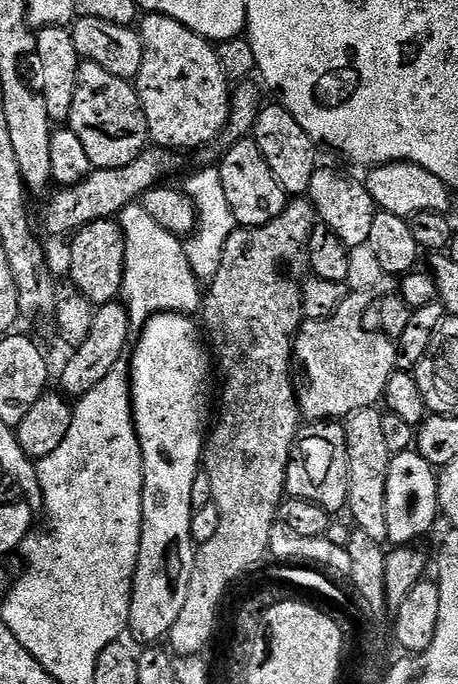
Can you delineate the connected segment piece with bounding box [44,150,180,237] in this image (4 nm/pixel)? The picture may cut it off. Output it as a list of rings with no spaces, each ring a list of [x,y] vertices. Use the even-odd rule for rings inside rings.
[[[146,150],[137,160],[121,168],[93,170],[81,184],[74,188],[60,188],[48,200],[48,213],[44,224],[52,236],[75,234],[95,220],[111,220],[119,217],[127,204],[134,204],[148,189],[157,187],[163,176],[168,176],[179,166],[179,155],[168,150]]]

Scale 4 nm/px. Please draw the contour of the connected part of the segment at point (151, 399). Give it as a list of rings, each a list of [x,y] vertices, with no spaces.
[[[162,312],[155,316],[148,317],[142,325],[144,333],[140,336],[140,341],[136,344],[136,349],[132,352],[132,360],[130,359],[130,379],[132,382],[132,418],[136,425],[136,436],[140,439],[140,453],[143,462],[143,522],[140,527],[139,556],[136,563],[135,574],[132,577],[132,596],[131,606],[129,608],[129,627],[130,630],[140,636],[144,632],[144,638],[148,644],[154,644],[158,639],[165,639],[171,632],[174,622],[177,621],[179,609],[173,608],[176,602],[174,594],[176,592],[176,582],[182,570],[182,552],[180,550],[180,542],[182,538],[189,539],[191,537],[191,522],[194,509],[191,504],[191,490],[194,488],[195,480],[201,475],[202,461],[204,458],[204,445],[206,443],[206,427],[204,423],[209,423],[210,412],[208,416],[208,364],[210,368],[210,352],[203,343],[199,344],[192,335],[195,334],[196,328],[191,324],[187,315],[178,312]]]

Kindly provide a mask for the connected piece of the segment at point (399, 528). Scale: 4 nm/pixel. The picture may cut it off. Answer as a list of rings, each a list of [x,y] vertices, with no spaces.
[[[415,450],[396,452],[391,457],[384,498],[387,543],[392,546],[408,546],[419,536],[426,535],[436,520],[436,511],[439,513],[442,508],[437,473]]]

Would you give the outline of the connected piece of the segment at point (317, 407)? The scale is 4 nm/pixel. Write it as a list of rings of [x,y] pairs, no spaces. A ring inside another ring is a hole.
[[[349,291],[332,316],[324,320],[305,319],[301,323],[296,338],[302,338],[302,344],[294,344],[294,352],[304,352],[304,360],[308,358],[308,362],[312,362],[314,358],[312,354],[316,354],[316,360],[318,360],[316,366],[320,366],[318,370],[324,368],[324,372],[310,372],[312,388],[314,388],[310,394],[310,422],[340,422],[364,408],[379,405],[383,401],[386,386],[391,384],[392,374],[397,371],[397,345],[380,330],[367,332],[364,329],[364,315],[367,314],[368,307],[372,303],[372,307],[377,303],[378,296],[376,295],[375,291]]]

